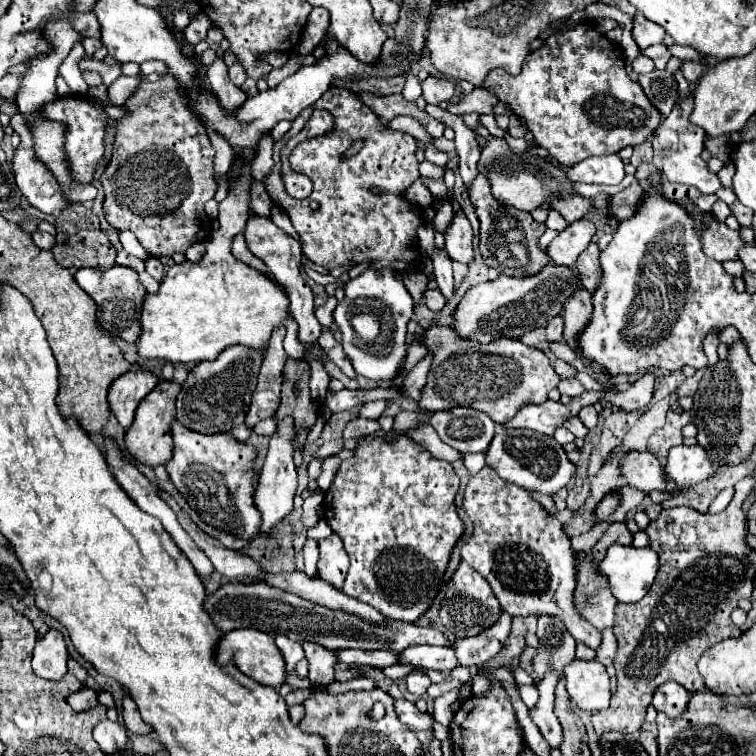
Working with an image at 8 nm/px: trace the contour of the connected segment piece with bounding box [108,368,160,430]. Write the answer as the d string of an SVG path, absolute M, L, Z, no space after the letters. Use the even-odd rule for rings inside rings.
M130 370L126 374L122 374L118 380L114 380L114 384L108 390L108 402L110 402L110 410L112 414L118 418L120 426L126 430L132 420L134 420L134 412L140 404L140 400L152 392L156 388L156 384L160 382L160 378L148 370Z

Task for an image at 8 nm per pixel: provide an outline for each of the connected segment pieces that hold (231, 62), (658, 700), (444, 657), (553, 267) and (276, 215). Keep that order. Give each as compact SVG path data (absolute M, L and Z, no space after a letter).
M224 50L224 60L228 62L228 70L230 70L230 78L236 86L242 86L242 82L246 80L246 74L244 74L244 68L242 64L238 62L238 58L234 56L232 50Z
M670 680L656 688L652 704L656 706L656 710L666 712L668 716L680 716L682 708L686 706L686 696L688 696L688 690L682 688L682 684Z
M418 646L418 648L406 648L406 652L400 652L402 664L412 664L416 668L432 668L450 672L458 666L454 648L446 646Z
M554 262L546 264L546 268L542 268L538 274L526 278L500 274L496 280L478 284L466 292L466 296L454 312L456 320L452 326L460 336L478 340L482 344L488 344L498 336L520 338L524 332L546 326L550 318L558 316L566 300L572 298L580 286L582 282L576 268L560 266Z
M272 207L271 219L276 224L276 226L278 226L287 234L291 235L294 239L296 239L301 244L301 240L298 233L296 232L288 215L286 214L286 212L284 212L283 209L281 209L280 207Z

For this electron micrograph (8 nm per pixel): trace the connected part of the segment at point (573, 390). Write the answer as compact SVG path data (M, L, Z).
M568 378L568 380L560 380L558 390L560 390L562 396L570 396L570 398L574 398L574 396L578 396L578 394L584 392L584 386L582 386L576 378Z

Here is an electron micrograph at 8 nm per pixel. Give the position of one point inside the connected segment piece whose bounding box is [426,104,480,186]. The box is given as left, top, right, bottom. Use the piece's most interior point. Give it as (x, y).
(466, 144)

